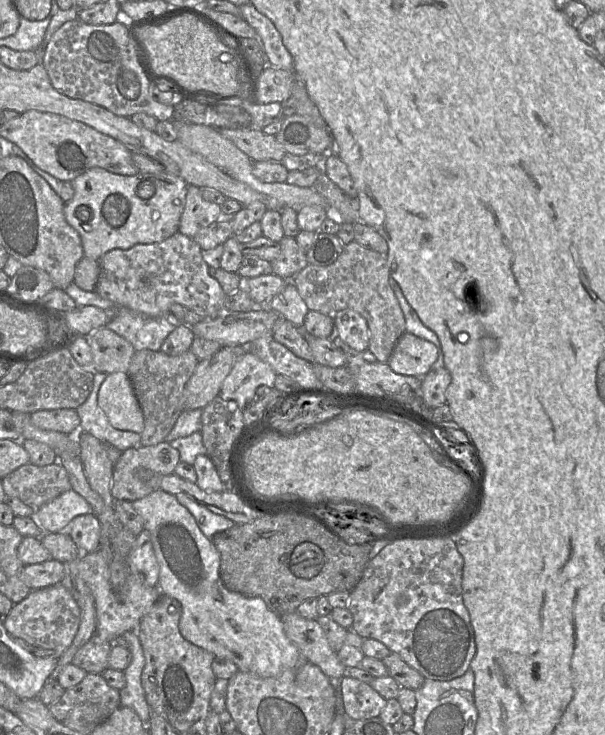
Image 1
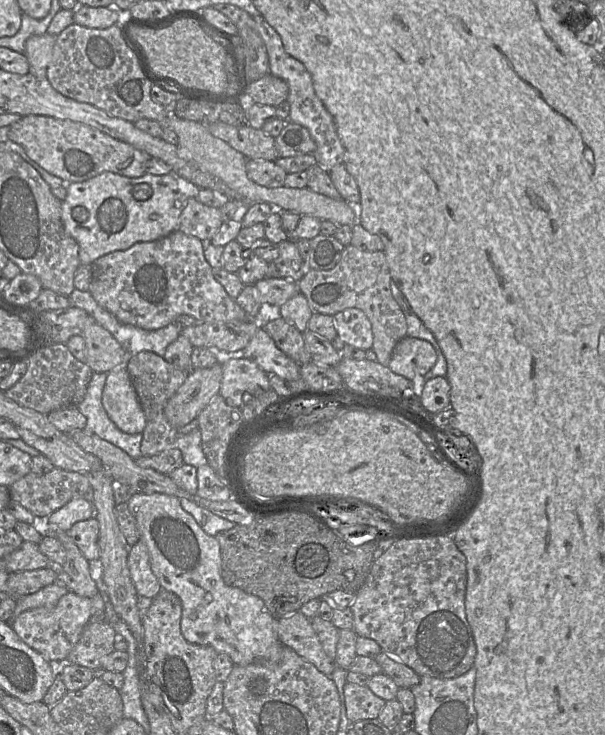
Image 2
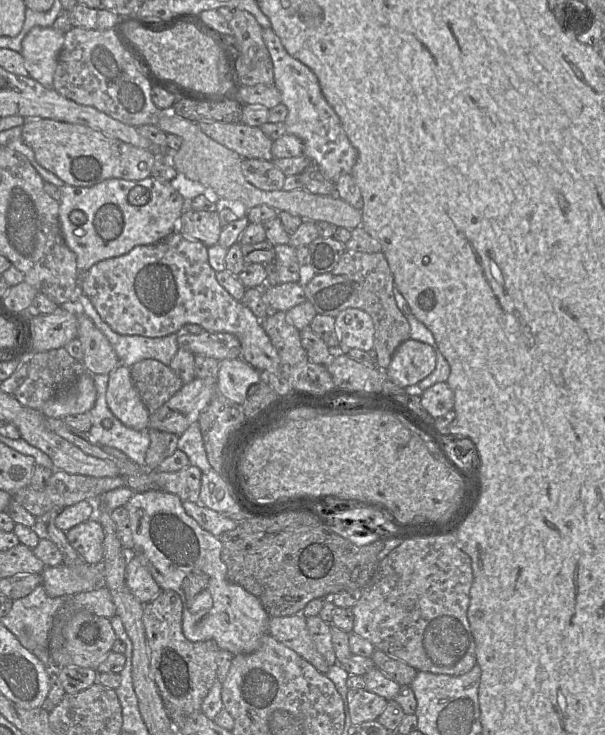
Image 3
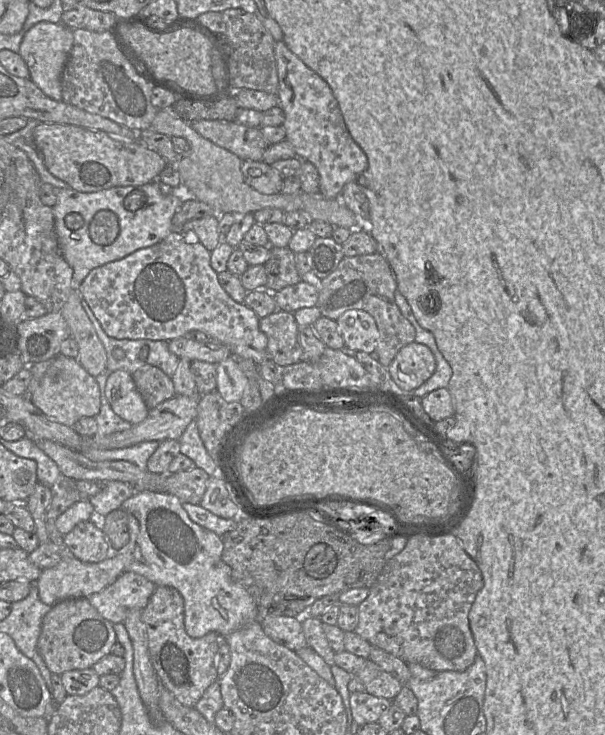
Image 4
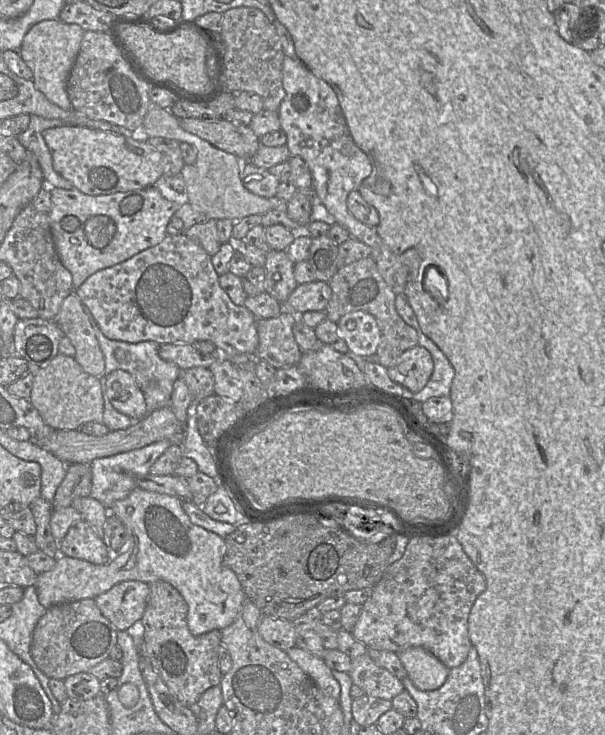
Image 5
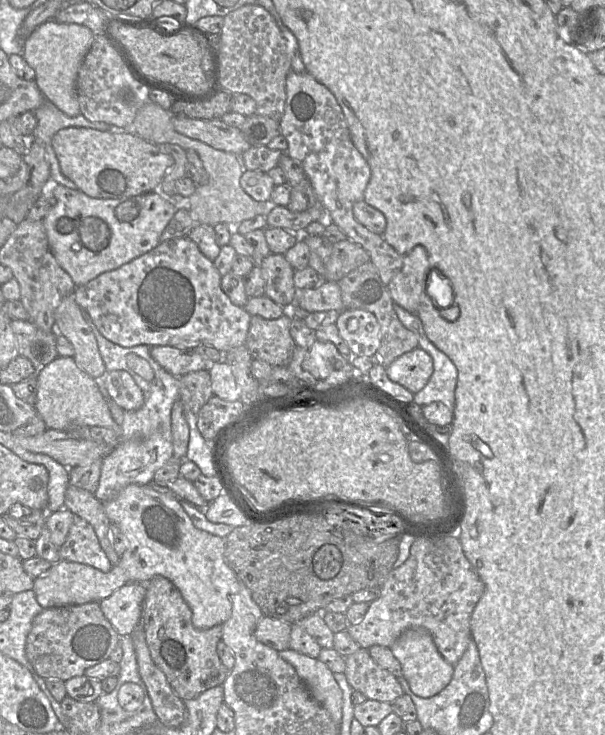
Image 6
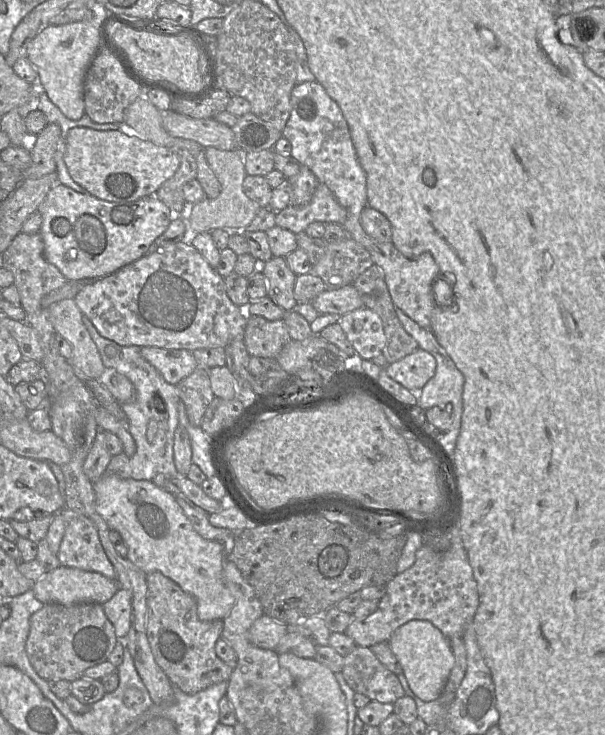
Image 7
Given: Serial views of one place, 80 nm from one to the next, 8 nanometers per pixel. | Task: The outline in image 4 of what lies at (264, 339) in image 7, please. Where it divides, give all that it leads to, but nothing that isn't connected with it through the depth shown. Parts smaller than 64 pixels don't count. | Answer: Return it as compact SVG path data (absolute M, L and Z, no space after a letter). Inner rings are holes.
M276 310L260 319L259 326L267 337L268 358L277 366L284 368L304 359L293 313Z

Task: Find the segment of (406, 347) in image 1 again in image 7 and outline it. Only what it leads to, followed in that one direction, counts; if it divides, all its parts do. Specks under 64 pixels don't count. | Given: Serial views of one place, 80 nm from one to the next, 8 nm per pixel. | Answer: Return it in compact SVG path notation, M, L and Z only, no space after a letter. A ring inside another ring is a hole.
M418 348L383 369L392 380L417 394L435 375L436 360L429 352Z

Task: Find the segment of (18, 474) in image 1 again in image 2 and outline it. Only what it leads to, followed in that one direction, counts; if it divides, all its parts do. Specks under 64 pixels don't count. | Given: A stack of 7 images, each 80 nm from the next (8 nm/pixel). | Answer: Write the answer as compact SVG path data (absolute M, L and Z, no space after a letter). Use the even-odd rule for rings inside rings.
M54 467L44 475L29 472L9 487L9 493L11 500L29 510L38 520L46 520L50 514L72 499L90 497L90 477L85 473L66 471Z

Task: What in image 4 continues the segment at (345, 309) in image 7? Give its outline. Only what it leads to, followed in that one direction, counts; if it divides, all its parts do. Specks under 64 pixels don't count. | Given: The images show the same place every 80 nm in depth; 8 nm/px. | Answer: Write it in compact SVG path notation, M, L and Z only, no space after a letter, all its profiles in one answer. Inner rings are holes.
M301 279L297 284L287 286L273 293L277 310L294 313L302 308L315 307L318 300L318 283L313 279Z

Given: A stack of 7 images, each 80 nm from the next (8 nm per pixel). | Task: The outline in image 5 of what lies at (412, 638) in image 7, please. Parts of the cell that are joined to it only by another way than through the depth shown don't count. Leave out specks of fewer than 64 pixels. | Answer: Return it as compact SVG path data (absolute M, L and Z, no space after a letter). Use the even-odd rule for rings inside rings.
M410 647L398 653L398 657L408 678L420 691L439 689L447 680L450 669L422 647Z

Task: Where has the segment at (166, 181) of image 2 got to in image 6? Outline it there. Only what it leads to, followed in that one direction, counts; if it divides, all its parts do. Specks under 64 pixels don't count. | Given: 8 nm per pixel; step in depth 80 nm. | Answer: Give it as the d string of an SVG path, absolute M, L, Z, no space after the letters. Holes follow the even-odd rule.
M53 183L47 188L44 186L41 195L50 206L42 221L50 250L76 287L157 247L161 234L176 212L176 207L158 190L132 197L99 199Z

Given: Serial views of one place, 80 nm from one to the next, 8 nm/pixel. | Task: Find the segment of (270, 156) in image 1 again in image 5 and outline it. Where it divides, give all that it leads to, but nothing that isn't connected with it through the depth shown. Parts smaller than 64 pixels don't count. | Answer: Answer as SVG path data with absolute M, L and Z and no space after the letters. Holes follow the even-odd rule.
M179 119L187 132L209 142L212 146L238 158L250 160L261 144L249 126L235 125L224 120Z

